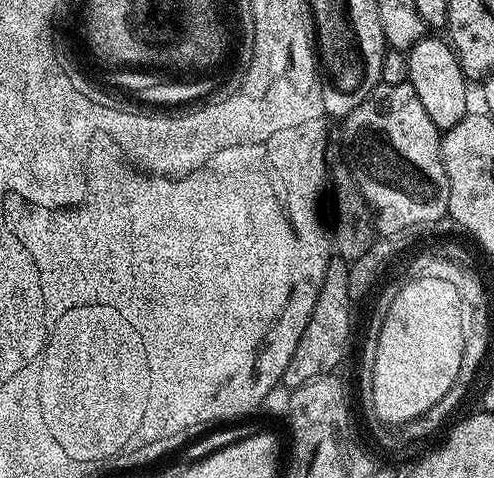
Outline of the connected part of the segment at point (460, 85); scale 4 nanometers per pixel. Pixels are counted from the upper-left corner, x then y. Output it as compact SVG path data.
M445 38L421 39L406 55L407 73L412 89L416 89L416 97L420 97L420 105L432 117L432 125L438 127L439 132L445 133L452 129L452 125L460 125L460 121L471 110L470 99L466 96L468 80L462 71L458 54Z

